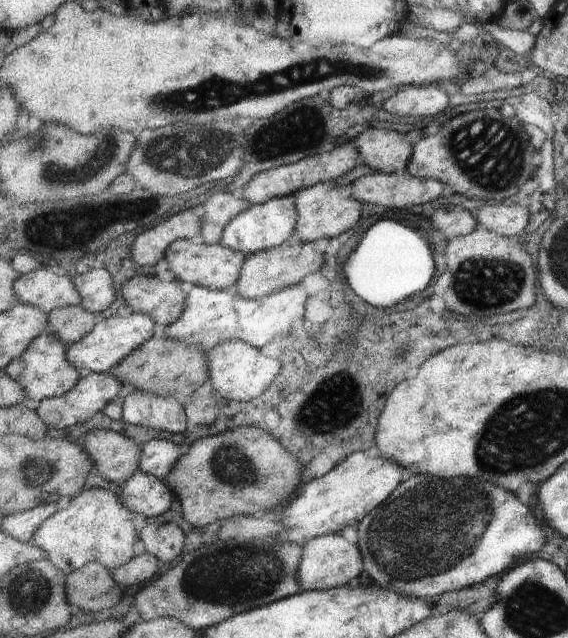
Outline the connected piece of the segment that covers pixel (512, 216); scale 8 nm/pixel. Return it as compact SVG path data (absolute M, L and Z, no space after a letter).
M502 202L486 203L473 215L477 225L505 238L520 235L526 227L527 217L526 206L503 205Z

